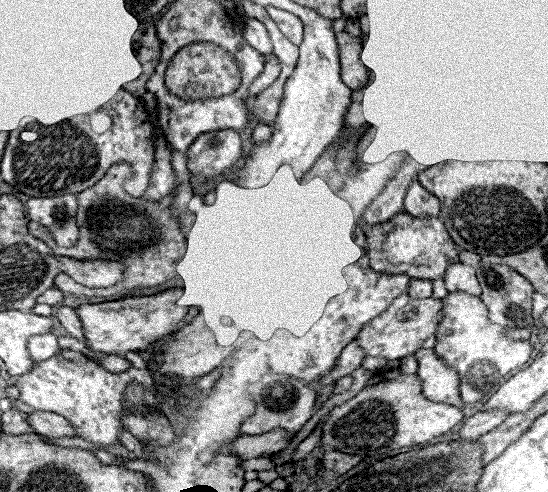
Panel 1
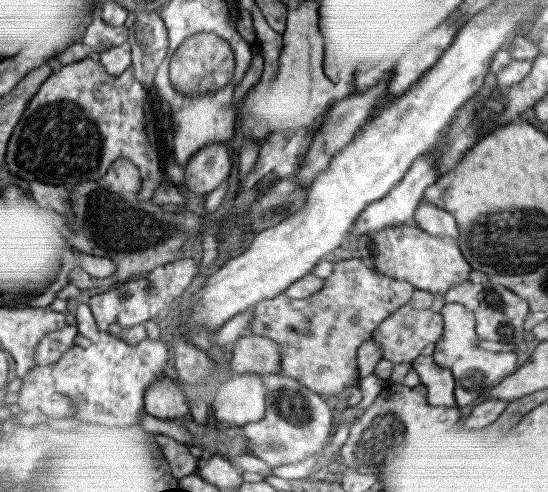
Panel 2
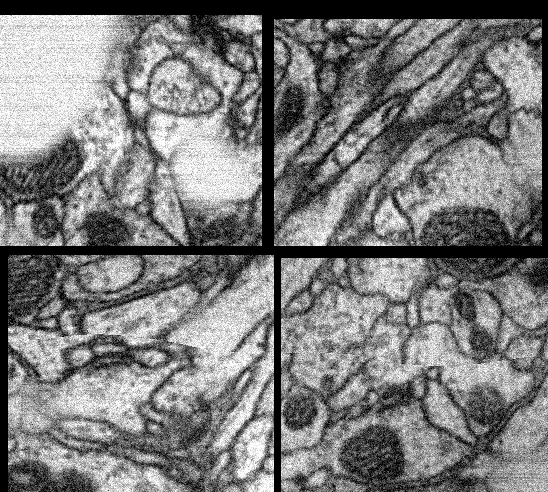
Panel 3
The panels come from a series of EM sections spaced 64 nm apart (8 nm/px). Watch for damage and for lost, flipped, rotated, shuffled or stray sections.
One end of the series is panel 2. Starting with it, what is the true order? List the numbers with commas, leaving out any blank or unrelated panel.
2, 1, 3

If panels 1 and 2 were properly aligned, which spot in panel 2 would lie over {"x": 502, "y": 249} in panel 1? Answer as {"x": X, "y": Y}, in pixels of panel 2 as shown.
{"x": 509, "y": 267}

